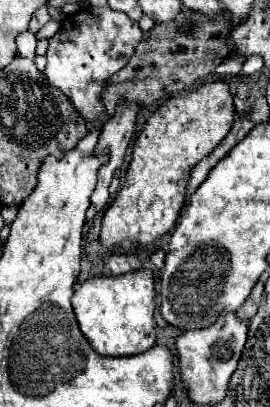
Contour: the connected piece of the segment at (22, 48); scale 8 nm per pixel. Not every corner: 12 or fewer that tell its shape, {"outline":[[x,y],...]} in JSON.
{"outline":[[24,31],[16,37],[18,54],[33,60],[35,34]]}

